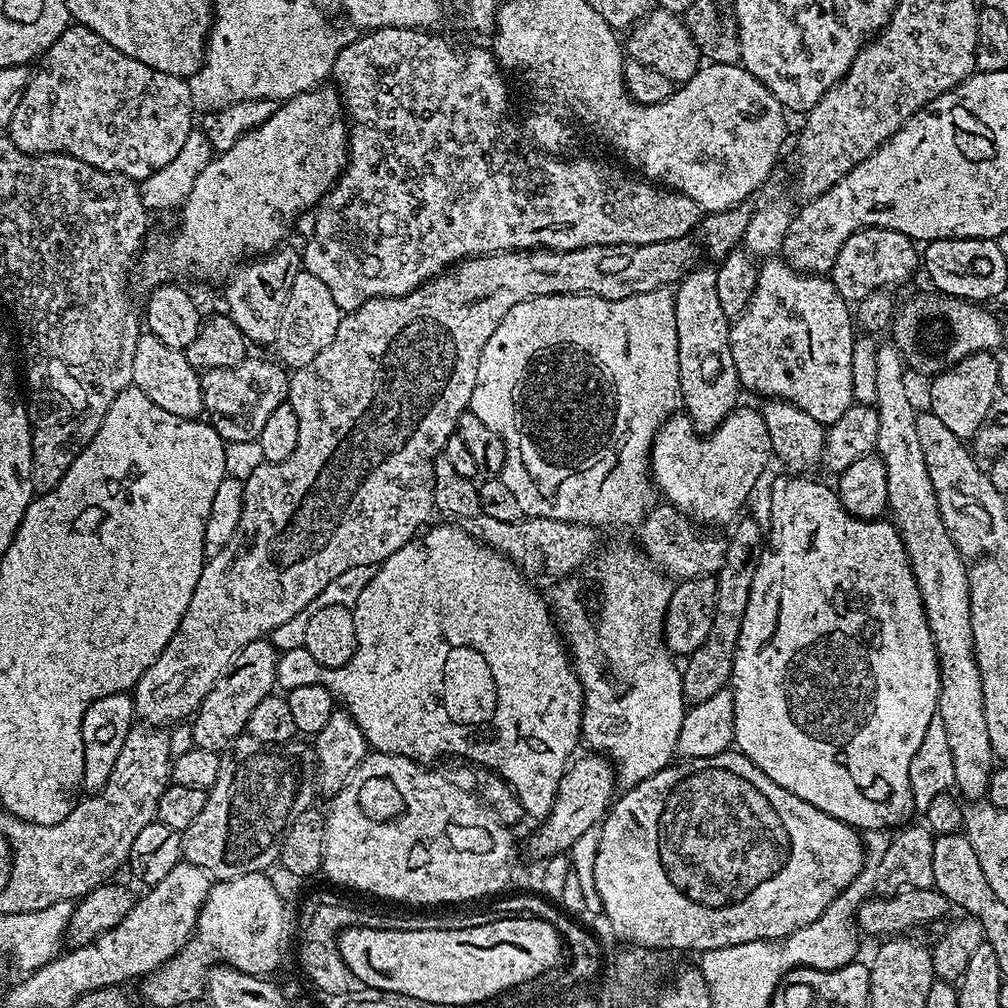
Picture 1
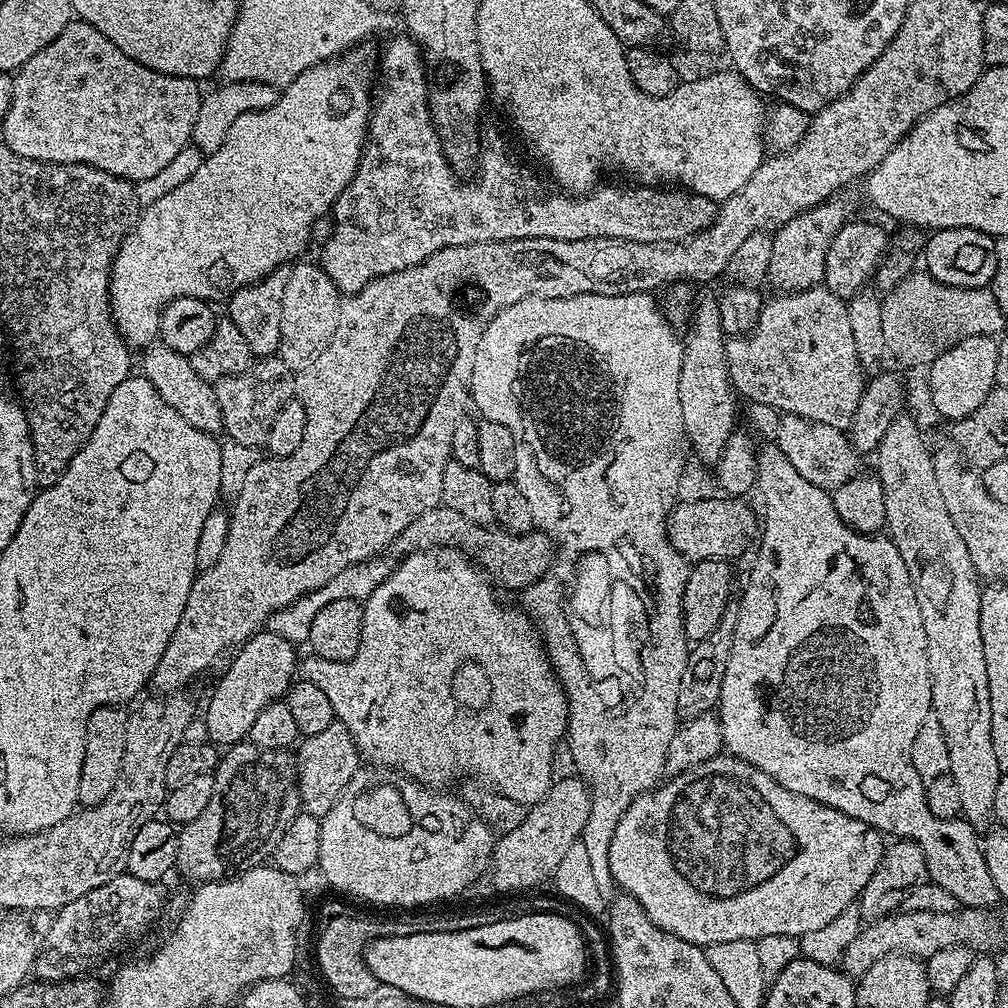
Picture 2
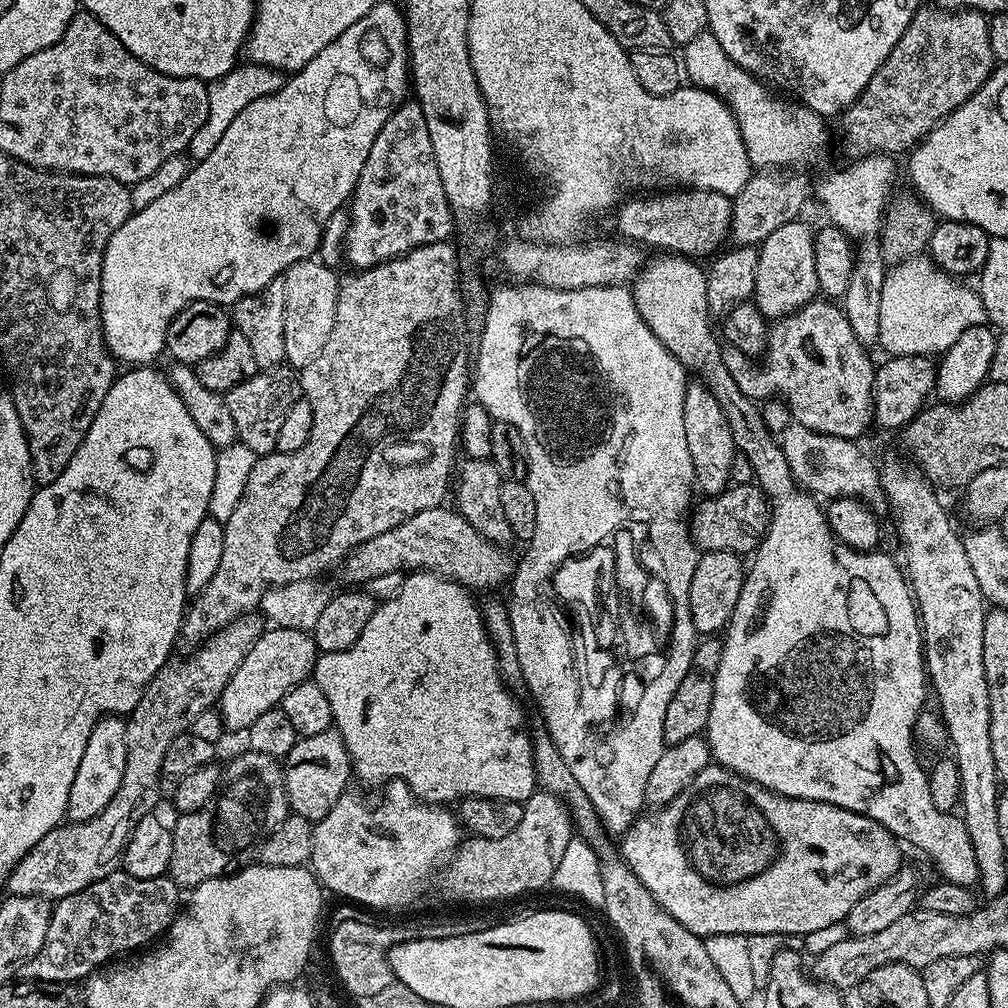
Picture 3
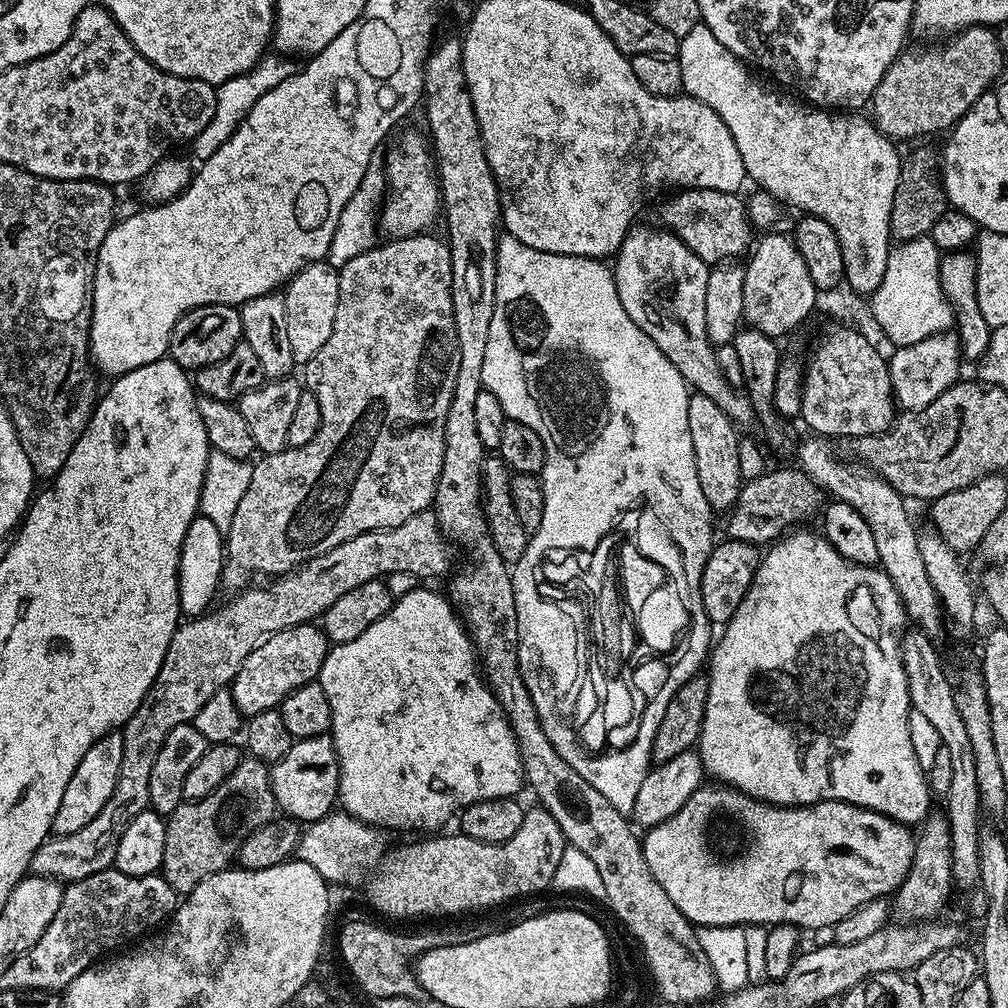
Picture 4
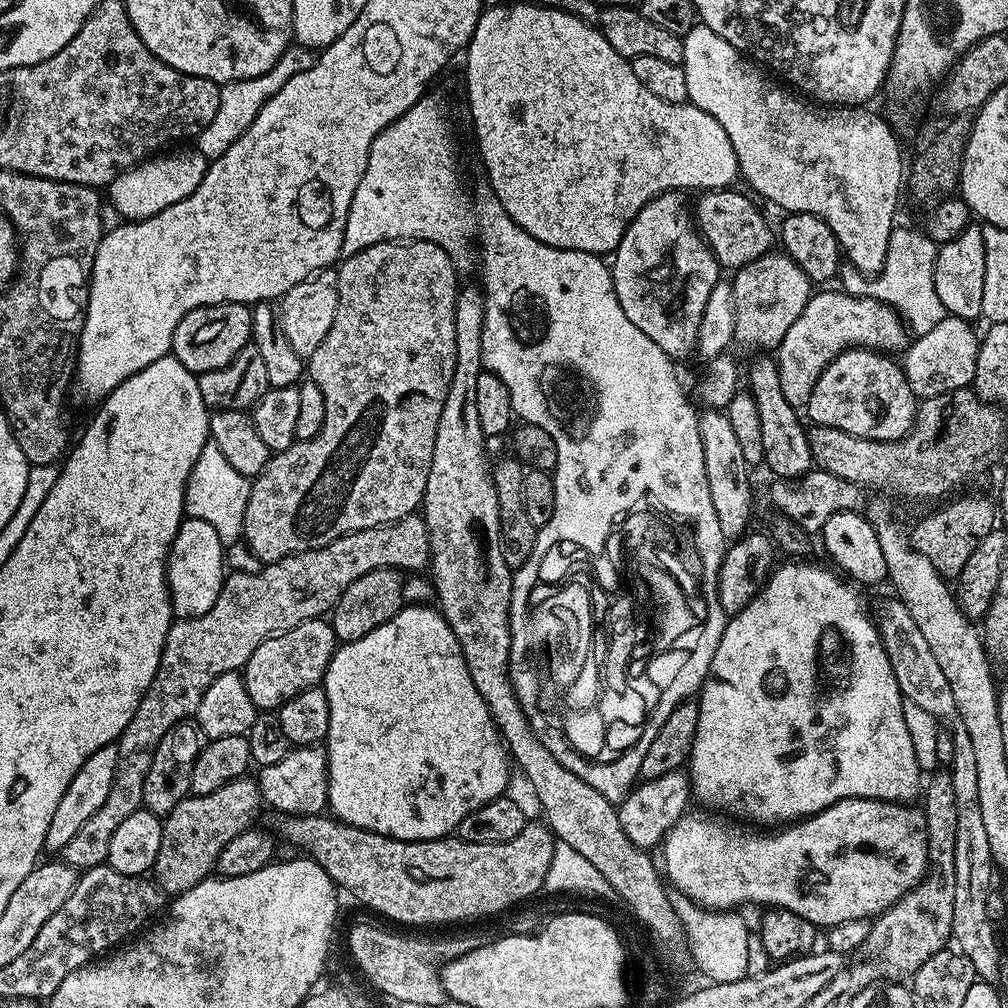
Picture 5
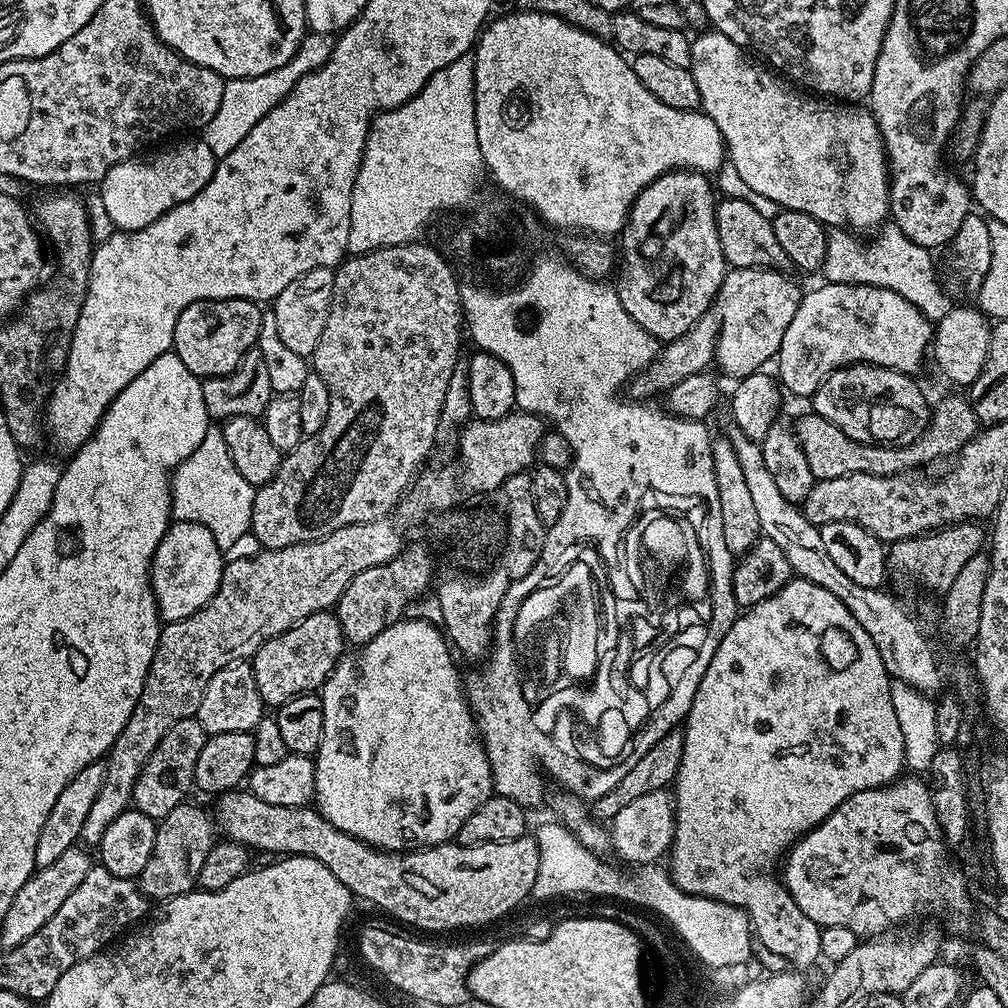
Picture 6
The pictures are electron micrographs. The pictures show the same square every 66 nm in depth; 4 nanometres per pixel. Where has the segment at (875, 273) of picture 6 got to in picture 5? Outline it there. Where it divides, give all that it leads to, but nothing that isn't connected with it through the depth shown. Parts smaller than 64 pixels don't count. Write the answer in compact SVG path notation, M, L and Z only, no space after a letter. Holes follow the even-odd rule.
M900 227L892 229L886 260L880 272L869 278L857 268L841 267L838 272L839 287L851 296L869 296L872 300L891 306L907 321L911 331L921 336L926 334L926 330L934 330L934 326L938 326L946 314L942 298L938 298L938 290L934 290L934 258L938 244L927 231Z

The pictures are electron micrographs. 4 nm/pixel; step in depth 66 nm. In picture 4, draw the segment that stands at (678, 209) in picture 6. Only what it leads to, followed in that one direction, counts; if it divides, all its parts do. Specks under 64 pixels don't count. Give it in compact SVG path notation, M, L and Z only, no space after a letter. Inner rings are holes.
M660 226L655 227L633 227L626 239L620 243L620 251L614 257L618 298L622 298L622 306L626 306L626 314L630 314L634 326L638 326L638 330L647 334L654 346L658 346L658 350L662 350L662 354L670 358L678 374L682 374L682 378L688 381L699 395L714 398L714 402L722 406L722 410L731 418L733 424L743 426L753 423L756 420L756 412L752 408L747 391L731 385L727 380L716 357L717 349L710 342L706 330L706 278L710 265L702 262L702 258L698 258L698 254L687 248L674 233Z

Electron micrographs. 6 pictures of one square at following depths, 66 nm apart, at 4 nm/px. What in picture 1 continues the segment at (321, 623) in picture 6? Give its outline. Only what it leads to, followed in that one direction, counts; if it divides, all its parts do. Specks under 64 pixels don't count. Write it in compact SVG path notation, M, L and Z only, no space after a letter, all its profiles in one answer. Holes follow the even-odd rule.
M268 638L250 642L236 654L230 666L217 678L210 694L206 694L206 698L194 713L190 725L195 747L223 753L224 749L247 729L254 706L258 706L262 698L273 695L277 687L277 659L278 649Z

